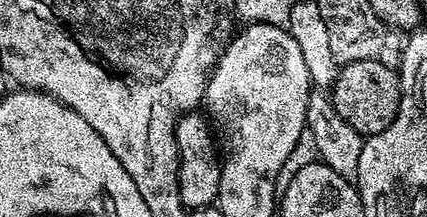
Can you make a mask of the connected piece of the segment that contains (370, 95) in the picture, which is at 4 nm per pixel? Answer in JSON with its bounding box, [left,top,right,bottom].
[331,57,401,136]

